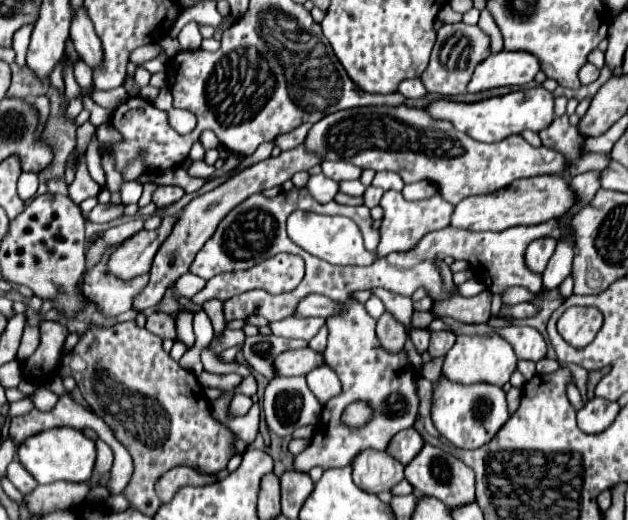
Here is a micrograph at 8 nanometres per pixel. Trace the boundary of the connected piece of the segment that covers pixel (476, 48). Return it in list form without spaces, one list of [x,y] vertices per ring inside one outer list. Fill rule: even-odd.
[[[463,22],[445,24],[437,30],[437,42],[431,54],[431,62],[427,70],[421,74],[421,82],[431,94],[441,94],[441,96],[463,94],[471,80],[475,66],[483,62],[489,54],[491,54],[489,36],[479,26],[469,26]]]

